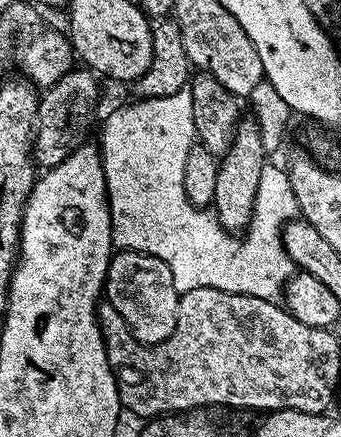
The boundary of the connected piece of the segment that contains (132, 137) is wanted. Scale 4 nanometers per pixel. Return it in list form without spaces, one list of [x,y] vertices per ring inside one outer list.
[[[190,88],[177,91],[177,95],[131,99],[128,105],[108,115],[103,125],[101,156],[107,180],[107,204],[111,206],[111,239],[114,248],[132,249],[161,259],[161,263],[173,271],[173,287],[177,287],[181,295],[197,287],[213,287],[217,291],[275,301],[282,294],[288,279],[297,272],[283,246],[283,226],[300,216],[299,204],[287,174],[279,168],[272,173],[270,170],[269,175],[261,179],[251,222],[245,230],[247,238],[238,241],[238,236],[221,227],[210,208],[193,204],[185,195],[185,155],[189,155],[189,147],[196,141]]]

